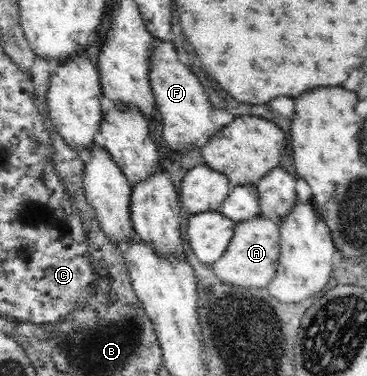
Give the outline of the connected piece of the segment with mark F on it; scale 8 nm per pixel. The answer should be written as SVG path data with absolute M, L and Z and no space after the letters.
M155 39L150 54L148 77L154 93L158 112L164 122L163 139L172 150L192 150L194 146L204 146L212 134L216 134L216 126L210 122L210 102L208 96L198 82L198 78L188 70L176 56L176 48L166 40Z

